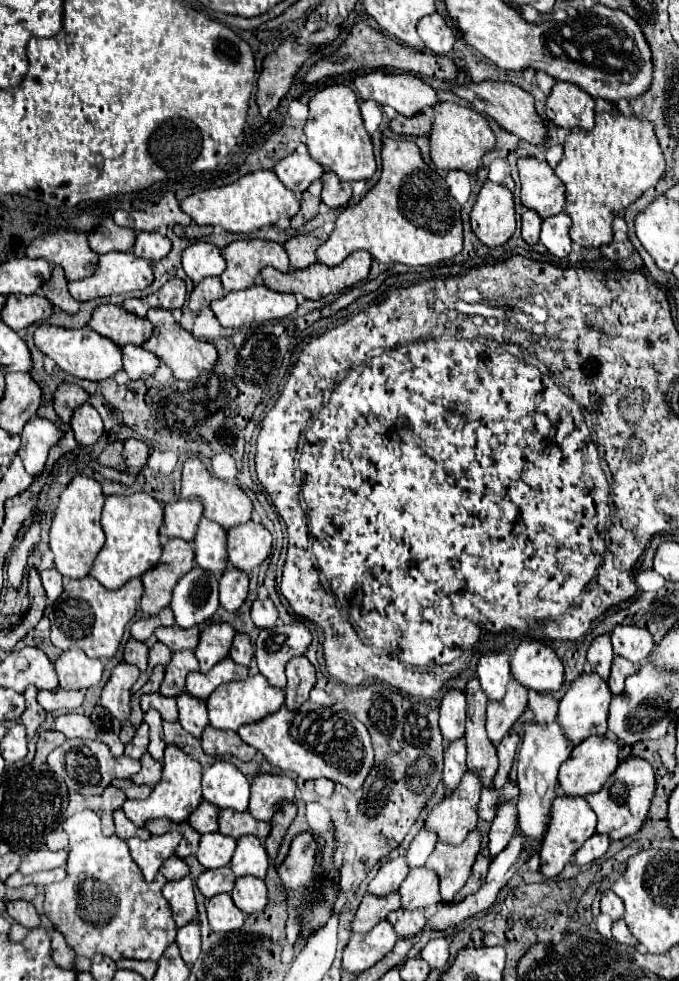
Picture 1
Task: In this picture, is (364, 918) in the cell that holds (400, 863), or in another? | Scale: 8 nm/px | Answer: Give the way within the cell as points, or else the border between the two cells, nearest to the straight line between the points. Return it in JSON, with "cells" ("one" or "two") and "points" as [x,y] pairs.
{"cells":"two","points":[[368,892],[371,895],[374,895],[378,898],[383,898],[386,897],[388,894],[393,894],[397,892]]}

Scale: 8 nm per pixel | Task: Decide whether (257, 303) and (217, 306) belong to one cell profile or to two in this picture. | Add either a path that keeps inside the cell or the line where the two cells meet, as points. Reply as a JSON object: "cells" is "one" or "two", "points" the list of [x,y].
{"cells":"one","points":[[245,308]]}

